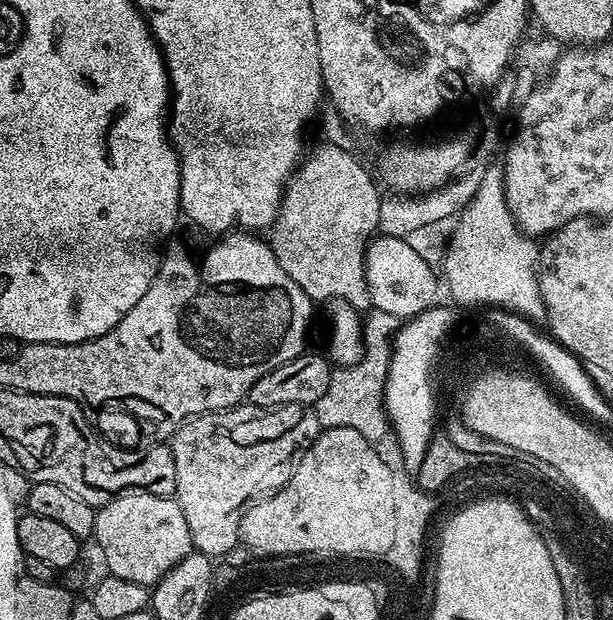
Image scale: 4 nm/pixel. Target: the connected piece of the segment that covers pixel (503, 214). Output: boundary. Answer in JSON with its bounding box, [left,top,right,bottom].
[441,161,545,318]

